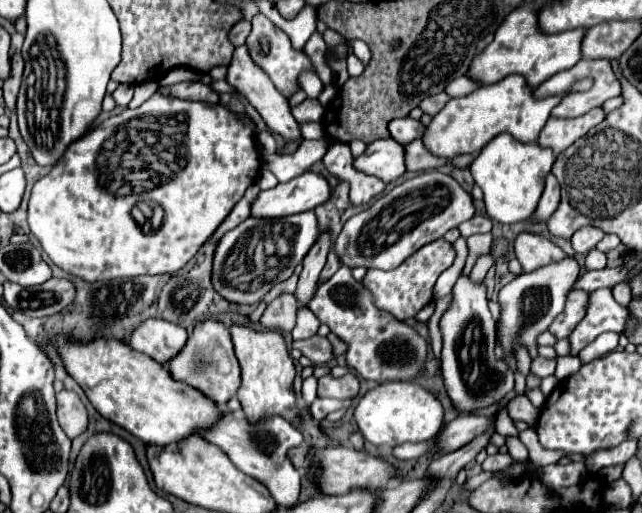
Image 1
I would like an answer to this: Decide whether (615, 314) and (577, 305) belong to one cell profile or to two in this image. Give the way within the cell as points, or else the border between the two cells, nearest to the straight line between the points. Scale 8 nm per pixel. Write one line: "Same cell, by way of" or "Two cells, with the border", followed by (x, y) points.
Two cells, with the border (568, 338), (569, 335), (577, 328), (577, 325), (580, 325), (581, 321), (585, 318), (588, 309), (589, 294)

